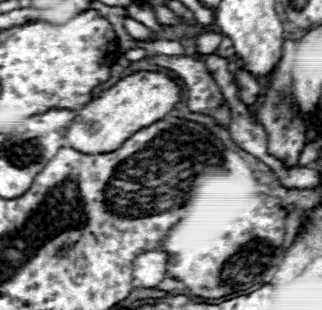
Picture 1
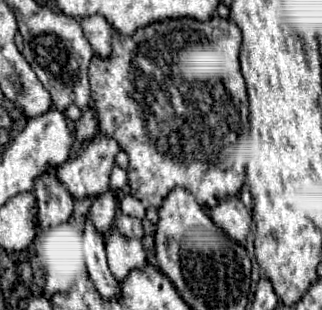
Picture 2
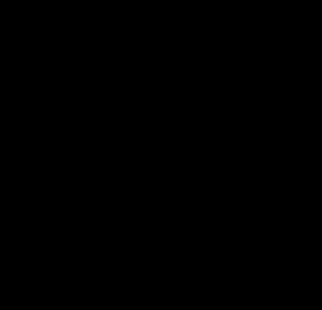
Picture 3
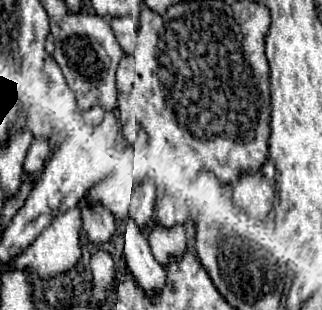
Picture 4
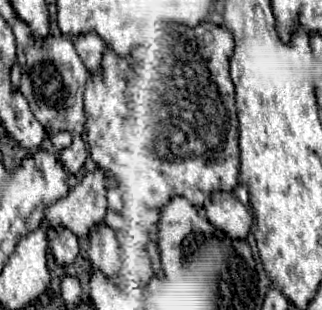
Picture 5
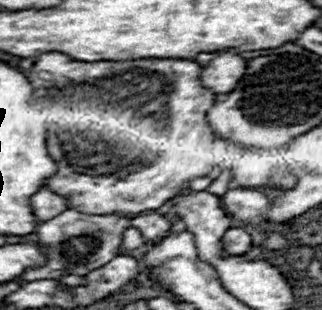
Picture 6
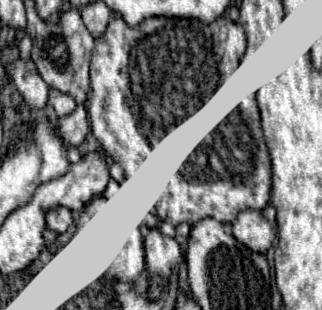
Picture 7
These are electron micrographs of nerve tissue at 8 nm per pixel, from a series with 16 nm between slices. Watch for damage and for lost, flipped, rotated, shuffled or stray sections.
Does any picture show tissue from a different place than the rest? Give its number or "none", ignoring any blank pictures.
1

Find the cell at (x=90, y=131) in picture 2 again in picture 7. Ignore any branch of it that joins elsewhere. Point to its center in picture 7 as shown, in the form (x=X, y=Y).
(x=73, y=128)

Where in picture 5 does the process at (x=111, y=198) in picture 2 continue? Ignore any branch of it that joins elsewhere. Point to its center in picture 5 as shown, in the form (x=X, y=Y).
(x=103, y=252)

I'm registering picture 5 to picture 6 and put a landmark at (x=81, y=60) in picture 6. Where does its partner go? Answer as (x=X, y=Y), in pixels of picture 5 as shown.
(x=229, y=67)

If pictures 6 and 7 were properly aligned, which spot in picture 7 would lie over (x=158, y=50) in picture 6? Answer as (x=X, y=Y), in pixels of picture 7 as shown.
(x=279, y=168)

